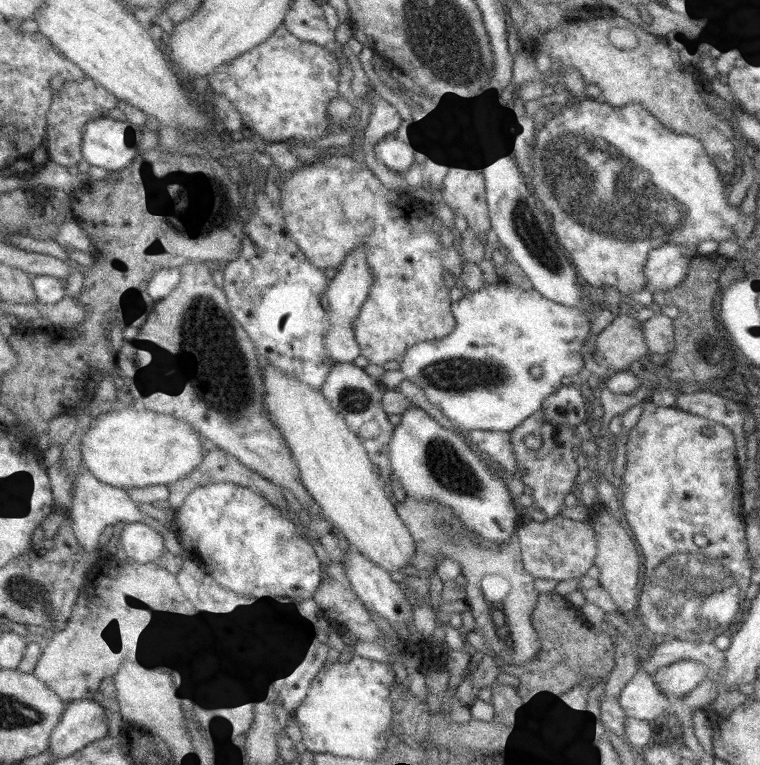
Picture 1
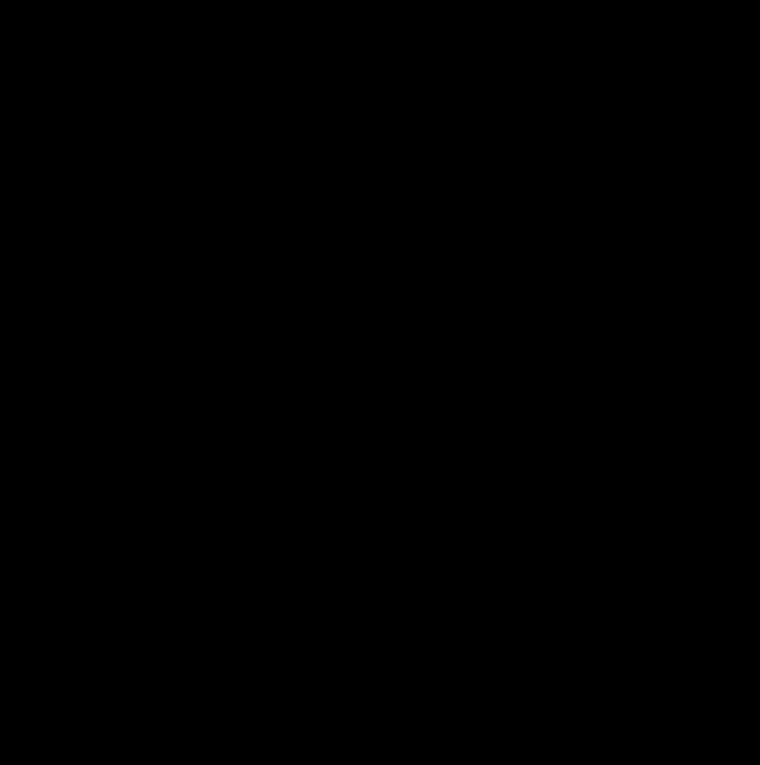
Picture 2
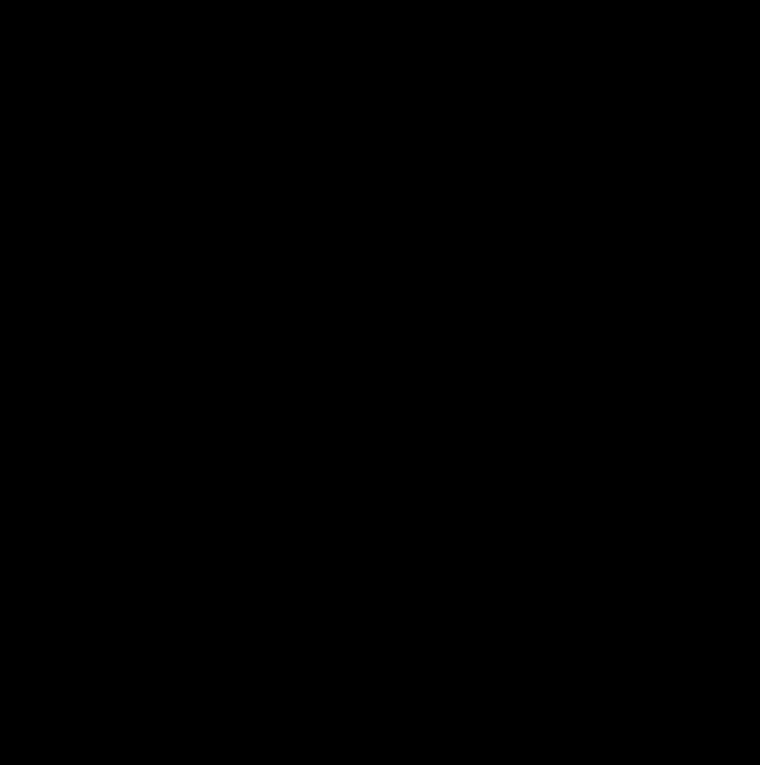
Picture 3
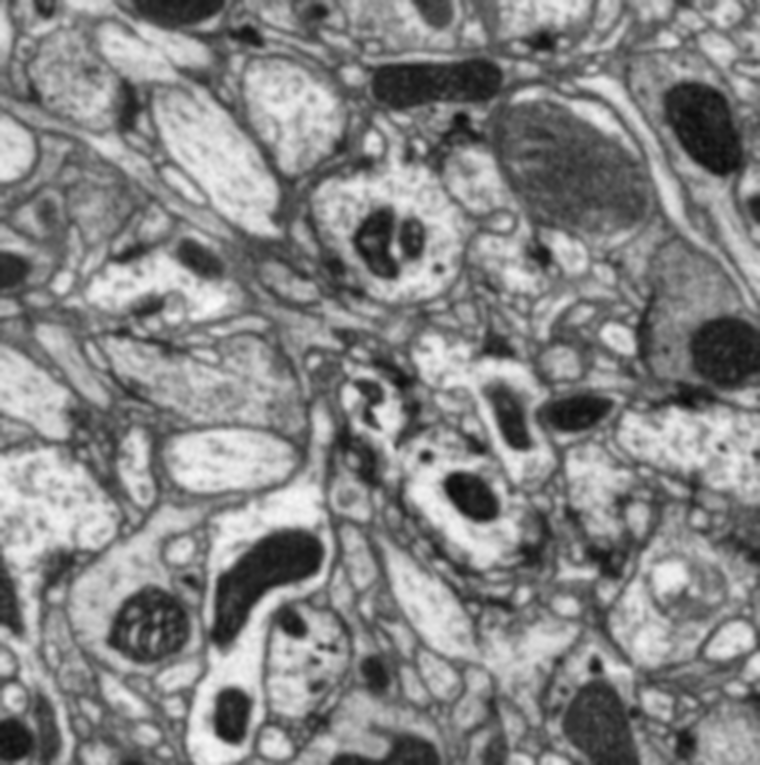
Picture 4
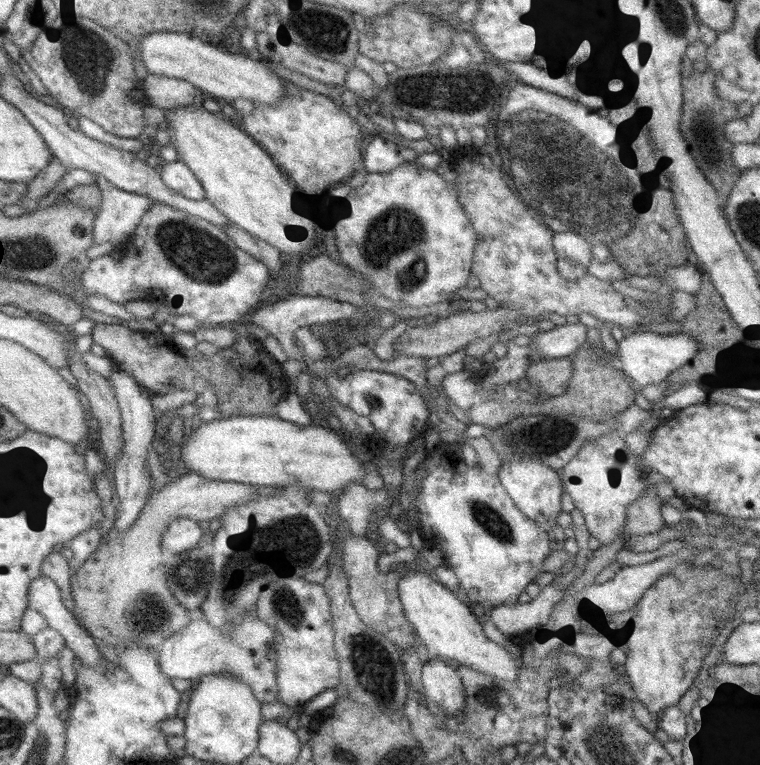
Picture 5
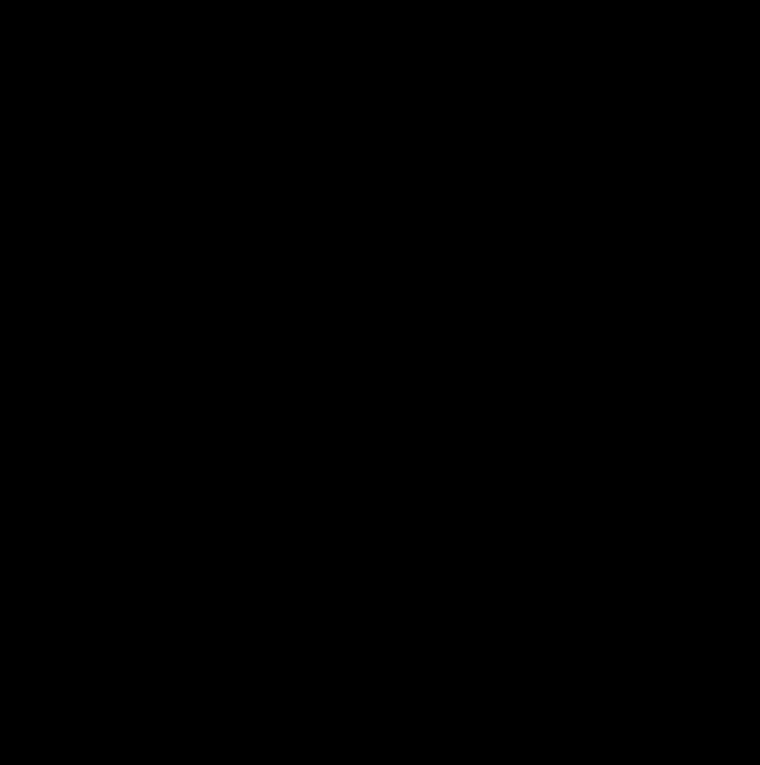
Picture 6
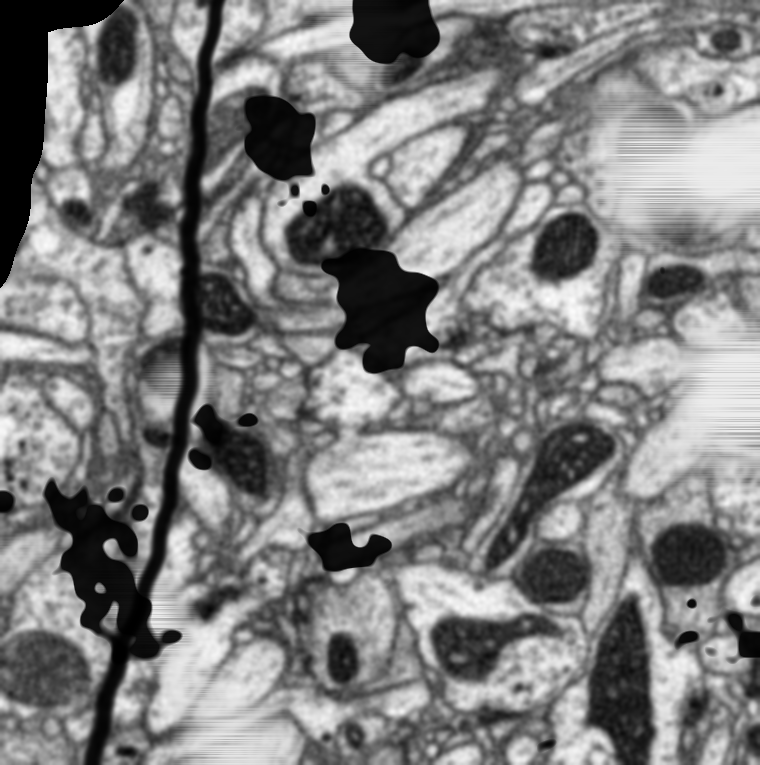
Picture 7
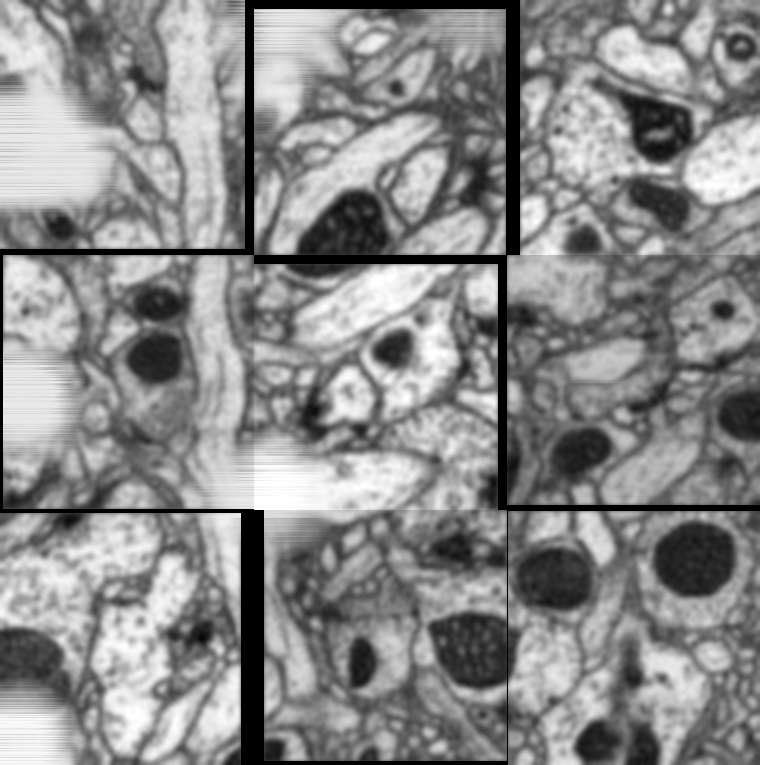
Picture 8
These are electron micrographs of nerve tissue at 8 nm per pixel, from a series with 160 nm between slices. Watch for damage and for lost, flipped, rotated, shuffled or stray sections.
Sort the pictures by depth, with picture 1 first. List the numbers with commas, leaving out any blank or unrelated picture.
1, 4, 5, 7, 8

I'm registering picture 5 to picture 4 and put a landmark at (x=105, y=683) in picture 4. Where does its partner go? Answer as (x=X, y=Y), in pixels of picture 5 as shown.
(x=99, y=672)

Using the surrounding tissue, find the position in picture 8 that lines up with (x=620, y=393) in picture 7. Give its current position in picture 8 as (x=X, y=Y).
(x=625, y=389)

